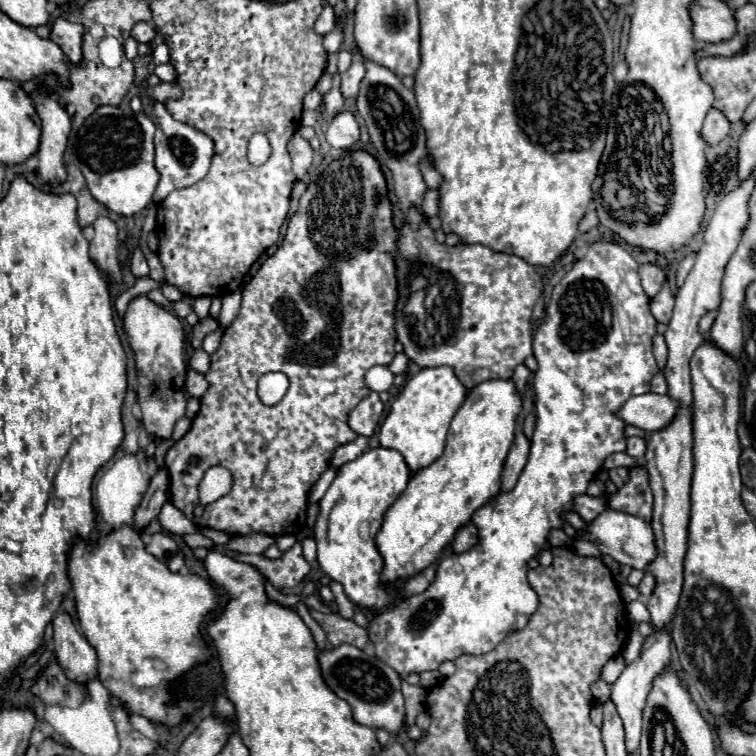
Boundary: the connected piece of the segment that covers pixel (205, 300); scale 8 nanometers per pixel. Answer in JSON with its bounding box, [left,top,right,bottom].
[194,297,212,319]

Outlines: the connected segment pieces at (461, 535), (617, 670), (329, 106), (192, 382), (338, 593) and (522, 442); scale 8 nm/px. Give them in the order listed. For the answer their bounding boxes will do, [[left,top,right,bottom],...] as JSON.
[[452,523,478,553],[600,655,624,685],[324,73,344,119],[186,369,208,397],[330,581,352,619],[500,433,530,491]]

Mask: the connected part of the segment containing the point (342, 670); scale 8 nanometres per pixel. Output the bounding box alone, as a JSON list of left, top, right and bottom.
[318,645,404,735]

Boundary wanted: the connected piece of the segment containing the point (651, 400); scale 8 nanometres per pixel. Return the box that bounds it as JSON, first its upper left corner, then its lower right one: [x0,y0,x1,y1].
[616,393,676,433]

